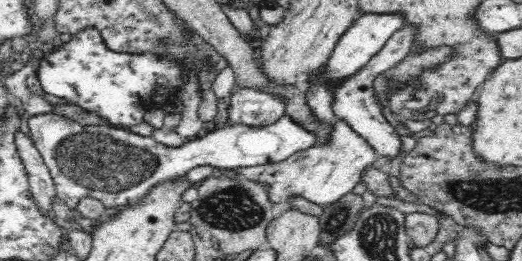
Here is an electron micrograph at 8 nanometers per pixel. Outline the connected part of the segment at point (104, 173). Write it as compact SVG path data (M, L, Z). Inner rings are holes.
M53 112L31 116L26 121L31 133L30 139L41 152L45 164L53 174L58 199L63 200L74 211L78 199L86 195L100 199L106 209L116 211L126 204L135 203L153 184L176 178L179 174L187 174L195 167L213 165L215 168L236 170L267 163L275 164L288 159L295 152L317 144L319 139L314 131L310 131L306 125L302 127L302 123L296 123L296 119L287 114L277 119L276 123L263 127L227 124L223 129L212 131L200 139L192 139L179 147L169 147L153 140L151 136L141 136L120 128L77 123L74 119L58 116Z

